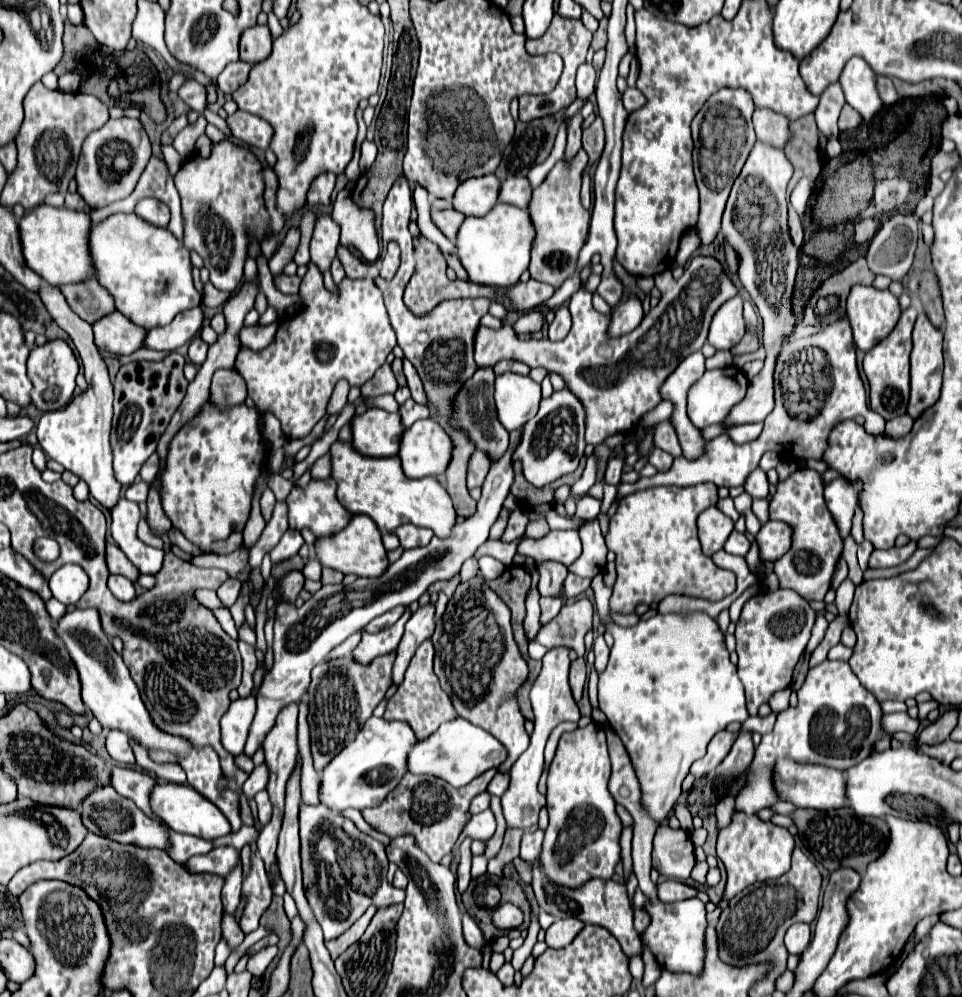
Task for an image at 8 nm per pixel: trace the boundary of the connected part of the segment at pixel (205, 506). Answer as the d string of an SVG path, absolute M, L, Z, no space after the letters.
M210 404L188 422L170 442L170 452L166 460L166 470L162 472L160 492L162 506L172 524L182 530L182 534L196 546L206 546L212 540L228 538L236 530L244 530L244 524L250 516L250 500L254 482L260 476L260 470L266 466L266 444L260 432L260 412L256 408L234 406L226 412L218 412Z

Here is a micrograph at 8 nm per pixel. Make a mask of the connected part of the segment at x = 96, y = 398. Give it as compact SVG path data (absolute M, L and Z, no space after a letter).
M44 282L44 288L38 292L46 310L50 312L52 320L64 330L68 332L68 336L72 338L74 346L80 352L82 364L84 364L84 374L86 374L86 382L88 388L76 396L64 410L56 410L56 412L46 412L38 426L36 426L36 434L38 434L38 444L42 446L42 450L46 452L48 458L60 462L66 470L78 474L82 480L88 482L90 486L90 496L96 498L104 508L112 508L122 492L122 484L116 480L114 472L112 472L112 446L110 446L110 430L112 430L112 382L108 378L108 370L106 364L94 344L94 334L92 334L92 324L80 320L80 316L76 316L72 312L72 308L68 308L68 302L64 300L64 294L60 292L58 286L52 286L48 282Z

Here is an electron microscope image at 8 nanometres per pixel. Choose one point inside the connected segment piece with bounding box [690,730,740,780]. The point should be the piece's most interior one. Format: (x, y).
(718, 749)

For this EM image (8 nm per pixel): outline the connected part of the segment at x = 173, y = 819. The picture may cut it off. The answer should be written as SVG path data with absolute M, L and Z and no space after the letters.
M158 782L152 790L152 810L158 814L174 832L180 834L192 834L204 840L216 840L232 832L228 818L204 796L200 796L192 786L188 784L172 784L172 782Z

